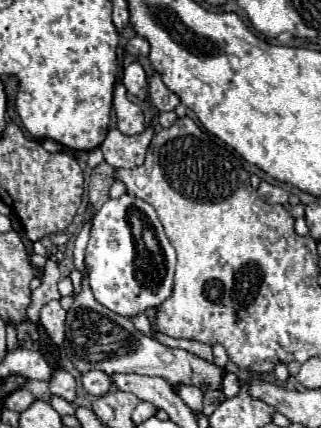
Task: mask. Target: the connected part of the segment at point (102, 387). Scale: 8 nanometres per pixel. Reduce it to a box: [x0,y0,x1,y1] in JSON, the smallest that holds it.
[82,371,112,397]

